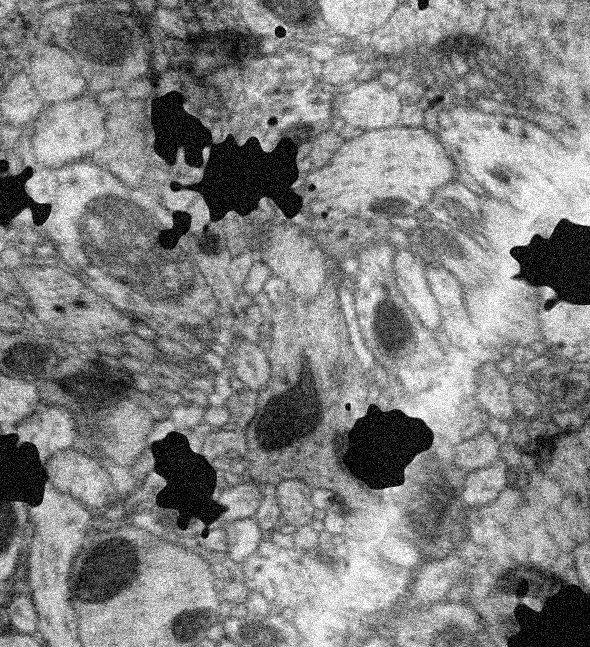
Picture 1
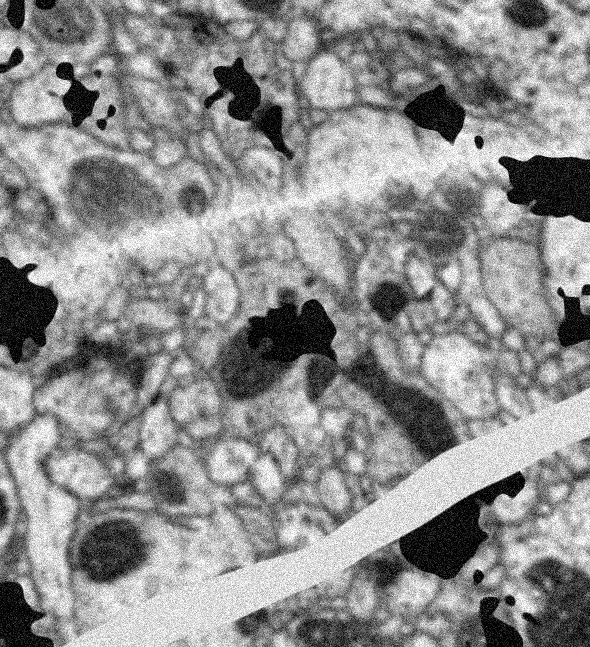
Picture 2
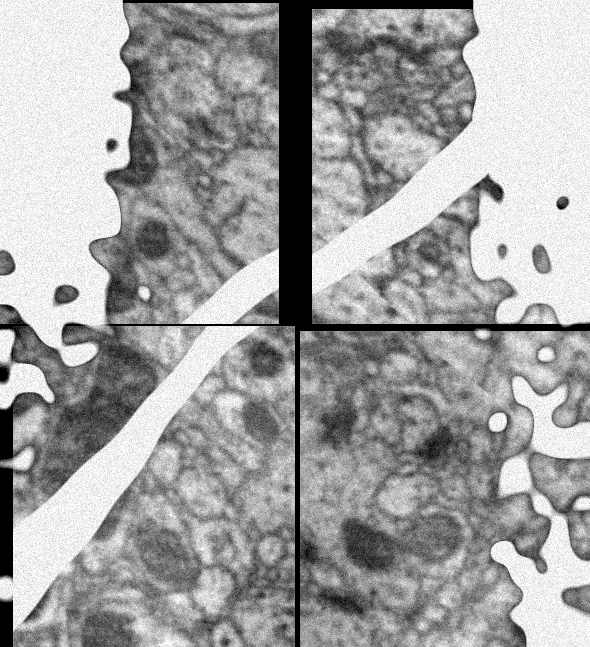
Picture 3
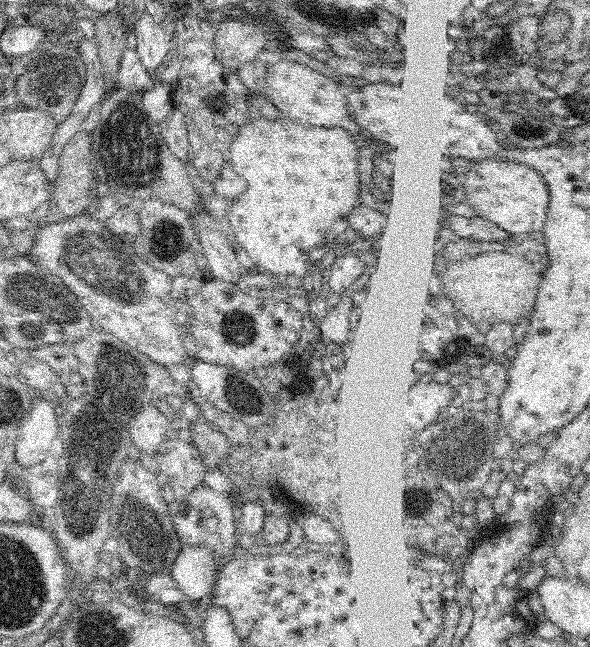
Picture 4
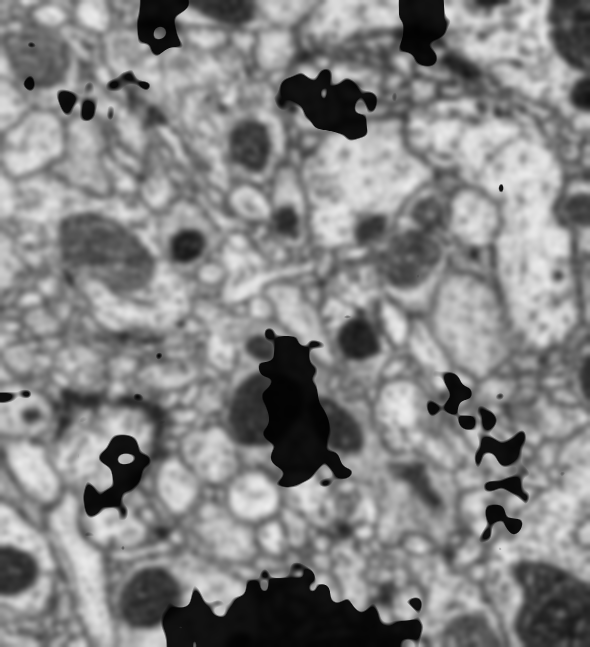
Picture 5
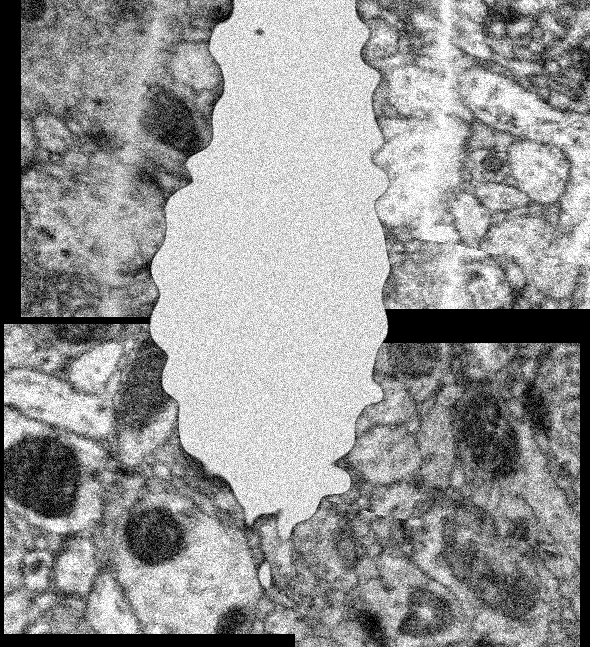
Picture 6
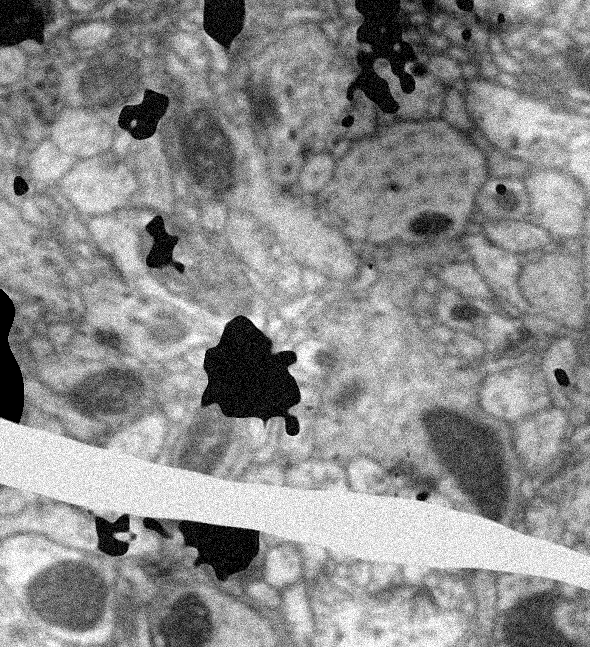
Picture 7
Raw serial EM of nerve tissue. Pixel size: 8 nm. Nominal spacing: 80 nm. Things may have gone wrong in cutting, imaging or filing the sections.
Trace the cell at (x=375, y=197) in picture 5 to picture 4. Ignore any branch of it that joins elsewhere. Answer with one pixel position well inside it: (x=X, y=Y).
(x=292, y=186)

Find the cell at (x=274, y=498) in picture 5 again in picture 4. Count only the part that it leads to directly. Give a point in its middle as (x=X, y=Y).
(x=195, y=570)

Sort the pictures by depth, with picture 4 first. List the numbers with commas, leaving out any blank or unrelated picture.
4, 3, 6, 7, 1, 2, 5

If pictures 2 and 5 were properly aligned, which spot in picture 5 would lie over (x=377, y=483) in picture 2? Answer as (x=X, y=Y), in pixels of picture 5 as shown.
(x=383, y=541)

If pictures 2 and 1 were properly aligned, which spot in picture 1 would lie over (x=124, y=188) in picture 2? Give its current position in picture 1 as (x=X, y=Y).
(x=138, y=233)

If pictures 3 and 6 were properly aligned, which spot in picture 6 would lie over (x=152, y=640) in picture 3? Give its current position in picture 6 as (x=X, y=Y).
(x=197, y=540)

